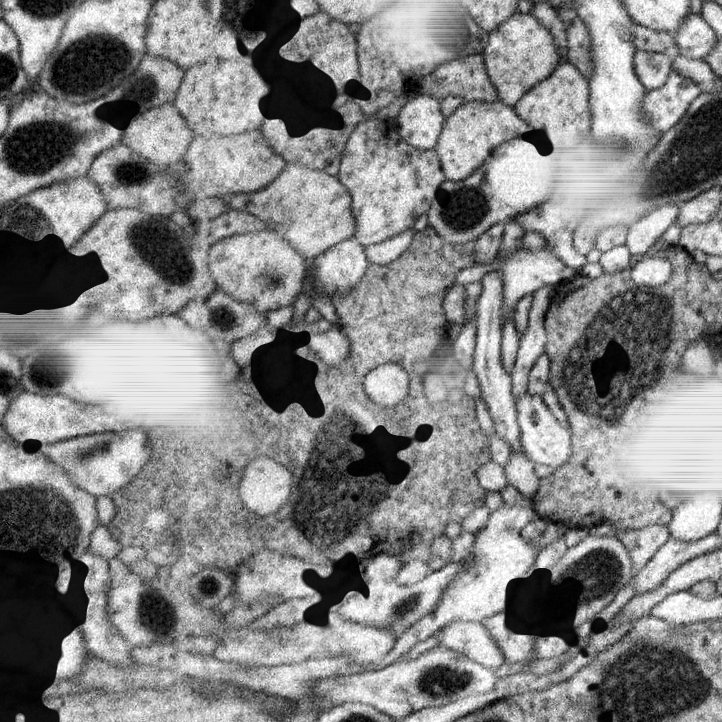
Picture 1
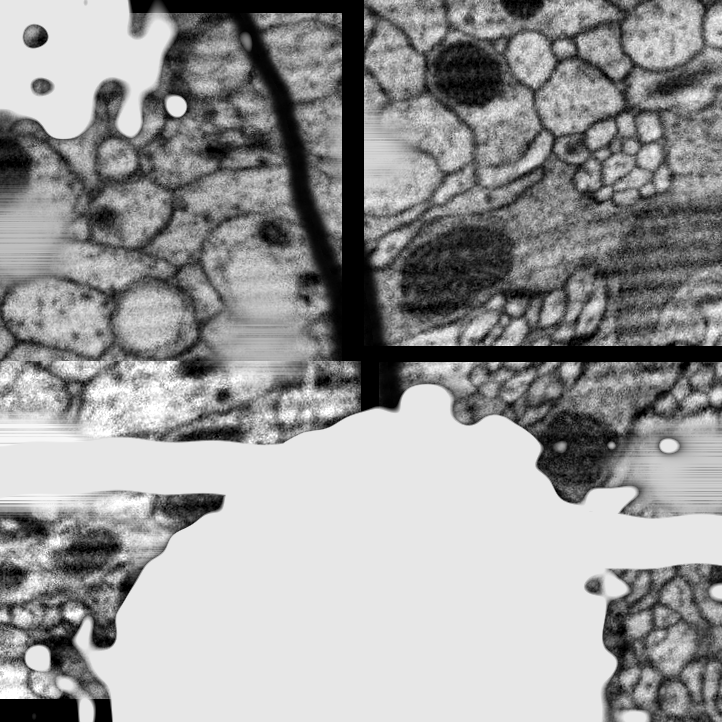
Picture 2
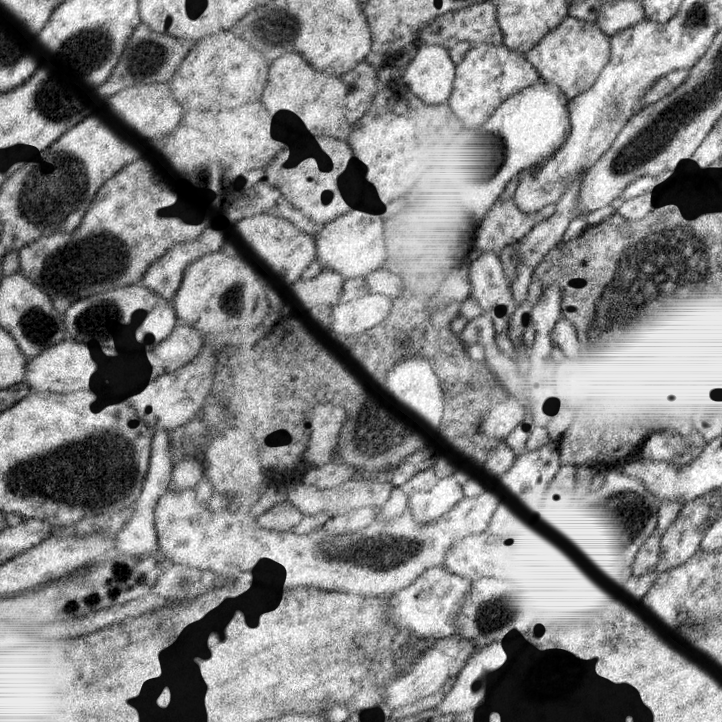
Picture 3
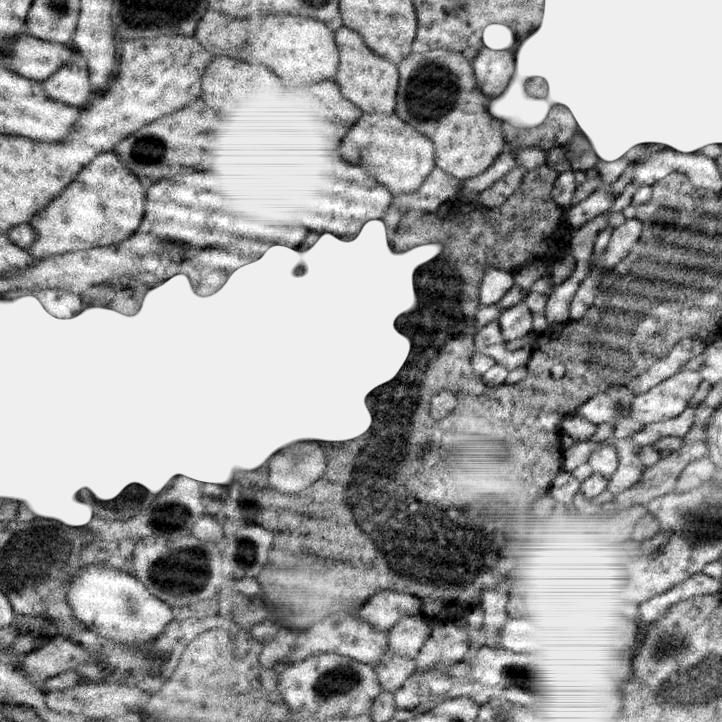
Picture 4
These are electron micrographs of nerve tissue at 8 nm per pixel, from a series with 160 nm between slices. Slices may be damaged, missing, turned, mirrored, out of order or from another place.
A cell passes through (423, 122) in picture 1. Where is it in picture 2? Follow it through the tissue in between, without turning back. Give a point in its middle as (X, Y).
(531, 55)

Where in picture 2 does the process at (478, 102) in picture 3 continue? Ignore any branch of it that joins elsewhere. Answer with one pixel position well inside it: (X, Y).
(580, 96)

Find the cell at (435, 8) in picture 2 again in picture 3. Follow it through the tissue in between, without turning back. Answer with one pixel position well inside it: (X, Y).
(319, 19)

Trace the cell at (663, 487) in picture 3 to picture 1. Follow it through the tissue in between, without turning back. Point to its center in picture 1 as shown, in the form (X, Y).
(700, 515)

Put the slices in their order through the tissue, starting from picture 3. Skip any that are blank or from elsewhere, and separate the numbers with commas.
3, 1, 4, 2

